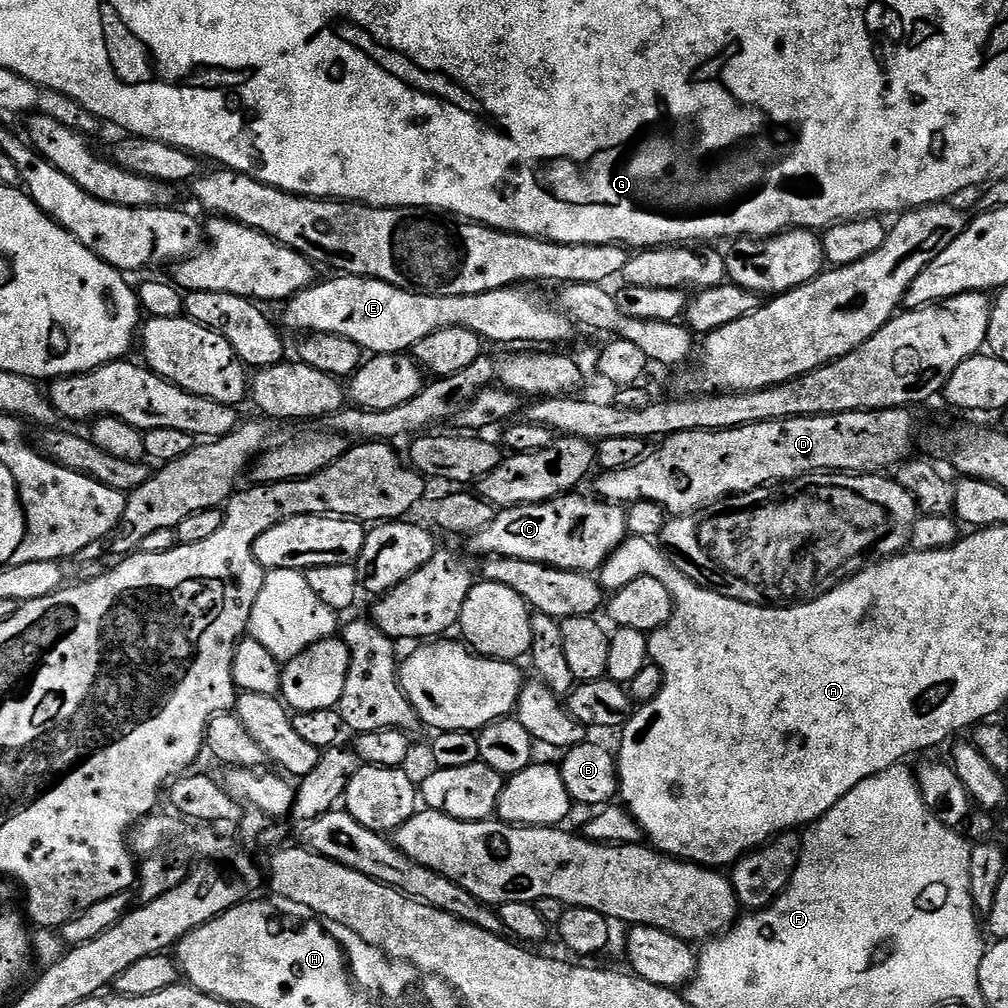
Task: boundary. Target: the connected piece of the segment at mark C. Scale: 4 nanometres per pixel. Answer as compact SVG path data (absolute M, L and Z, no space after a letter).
M565 494L553 500L543 500L541 504L519 504L513 508L499 509L490 523L471 537L473 550L480 555L480 558L505 556L548 564L551 568L561 568L571 572L599 573L609 554L616 551L629 535L628 514L621 505L599 498L587 500L584 496L576 495L580 494Z

